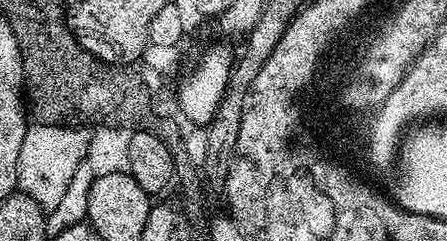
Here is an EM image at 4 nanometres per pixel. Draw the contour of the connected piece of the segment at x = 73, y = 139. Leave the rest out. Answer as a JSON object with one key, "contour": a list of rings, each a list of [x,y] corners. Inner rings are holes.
{"contour":[[[35,123],[29,125],[17,161],[21,193],[30,195],[39,207],[49,212],[60,203],[81,160],[85,158],[93,131],[89,127],[65,127]]]}

